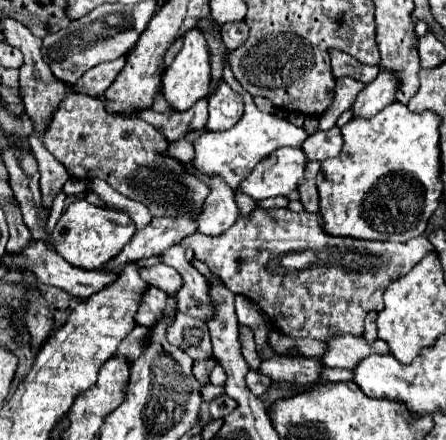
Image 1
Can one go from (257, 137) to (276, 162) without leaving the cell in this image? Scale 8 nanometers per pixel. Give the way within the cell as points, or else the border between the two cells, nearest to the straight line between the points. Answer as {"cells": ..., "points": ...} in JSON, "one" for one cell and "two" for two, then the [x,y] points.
{"cells":"two","points":[[237,190],[237,187],[253,172],[255,165],[258,165],[259,161],[265,159],[268,154],[274,153],[277,149],[283,147],[301,148]]}

